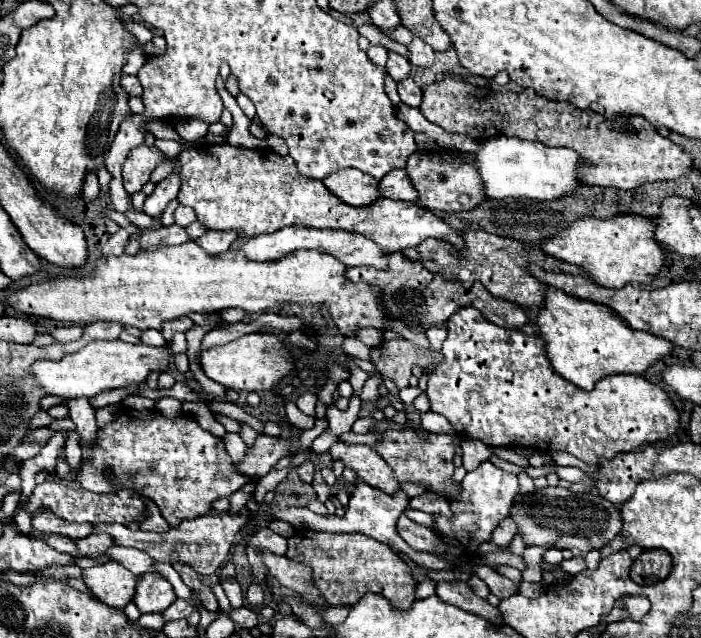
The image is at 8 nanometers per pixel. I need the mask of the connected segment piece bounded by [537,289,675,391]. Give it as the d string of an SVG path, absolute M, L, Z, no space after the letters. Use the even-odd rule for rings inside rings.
M557 289L547 291L545 307L537 317L537 327L541 331L541 339L547 343L547 357L553 369L585 391L591 391L593 385L607 375L643 375L649 367L675 349L665 337L631 329L607 305L569 297Z

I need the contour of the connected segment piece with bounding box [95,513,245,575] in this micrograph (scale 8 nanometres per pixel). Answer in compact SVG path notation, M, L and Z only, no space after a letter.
M221 513L221 515L203 515L191 521L181 521L179 527L169 529L167 533L131 531L125 525L95 525L95 531L107 531L115 537L117 545L141 549L159 563L173 563L173 555L177 555L179 563L193 567L199 575L213 575L223 567L229 555L229 549L235 541L235 535L243 529L243 525L245 525L245 519L233 517L229 513Z

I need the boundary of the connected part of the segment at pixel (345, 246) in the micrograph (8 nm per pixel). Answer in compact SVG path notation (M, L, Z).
M291 225L289 229L279 229L277 233L249 237L243 243L243 251L245 251L247 259L251 259L251 261L273 261L273 259L285 257L287 253L293 253L297 249L317 249L317 251L329 253L329 255L337 257L339 261L343 261L347 267L371 265L375 269L387 269L387 255L389 253L385 253L385 249L377 247L377 243L369 241L367 237L357 235L357 233L349 233L349 231L337 231L337 229L305 229L305 225Z

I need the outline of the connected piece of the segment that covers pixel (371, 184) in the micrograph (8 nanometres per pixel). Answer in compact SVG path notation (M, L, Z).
M341 169L339 173L333 173L327 179L323 179L323 183L343 203L353 207L371 205L381 197L379 181L359 169Z

